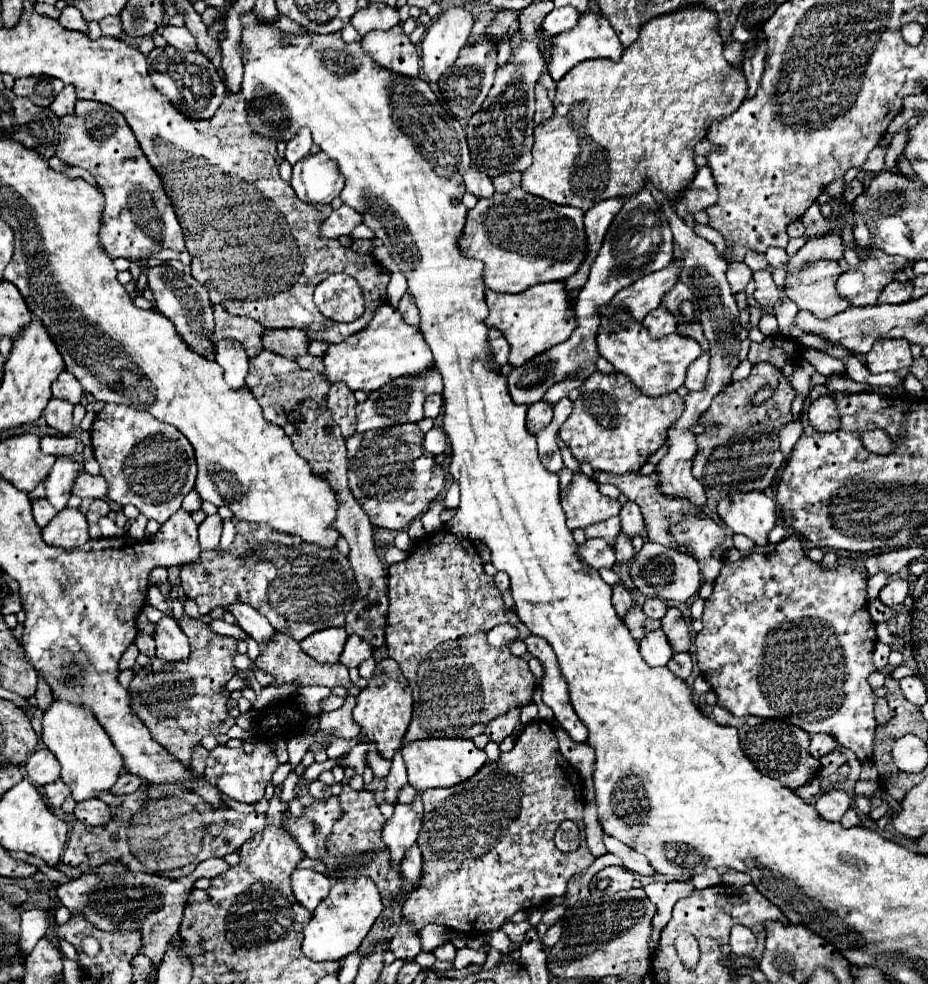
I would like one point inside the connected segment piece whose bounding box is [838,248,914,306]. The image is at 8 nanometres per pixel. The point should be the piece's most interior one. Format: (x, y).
(862, 285)

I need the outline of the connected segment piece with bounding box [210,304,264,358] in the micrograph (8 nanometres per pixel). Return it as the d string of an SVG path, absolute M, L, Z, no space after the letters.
M214 304L214 320L216 320L216 326L214 326L214 332L210 336L212 340L212 348L216 346L216 342L220 340L226 340L226 338L234 338L234 340L240 340L240 344L244 346L248 358L252 356L258 356L260 350L262 350L262 332L264 328L260 324L256 324L254 320L250 318L244 318L244 316L232 316L226 308L222 308L220 304Z

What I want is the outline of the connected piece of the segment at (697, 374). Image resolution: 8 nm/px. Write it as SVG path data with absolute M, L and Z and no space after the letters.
M704 352L704 354L700 356L700 360L696 360L696 362L690 364L688 376L686 376L686 384L684 384L690 392L696 392L696 390L704 388L704 384L706 384L706 374L708 374L708 360L710 360L710 354Z

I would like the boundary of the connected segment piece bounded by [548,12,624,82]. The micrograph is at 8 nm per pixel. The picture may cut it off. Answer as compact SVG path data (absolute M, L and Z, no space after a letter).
M588 12L588 14L580 16L576 28L572 28L568 32L562 32L560 36L554 38L554 52L552 52L552 62L548 64L548 72L558 82L578 62L590 60L590 58L612 58L612 60L620 60L622 50L624 50L624 46L616 38L616 34L610 28L608 20L602 14Z

